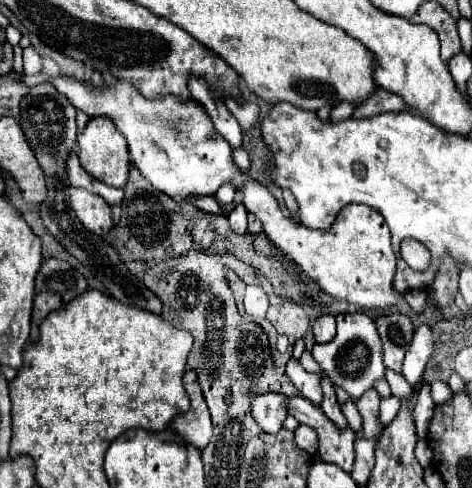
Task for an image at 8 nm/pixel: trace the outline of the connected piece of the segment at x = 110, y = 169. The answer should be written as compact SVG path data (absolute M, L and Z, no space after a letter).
M108 116L90 118L90 122L82 130L82 134L78 134L78 158L80 158L82 168L90 176L102 180L104 184L108 184L112 188L124 188L124 184L128 180L128 168L130 168L128 146L126 146L124 136L118 132L118 128L114 126L114 122Z

